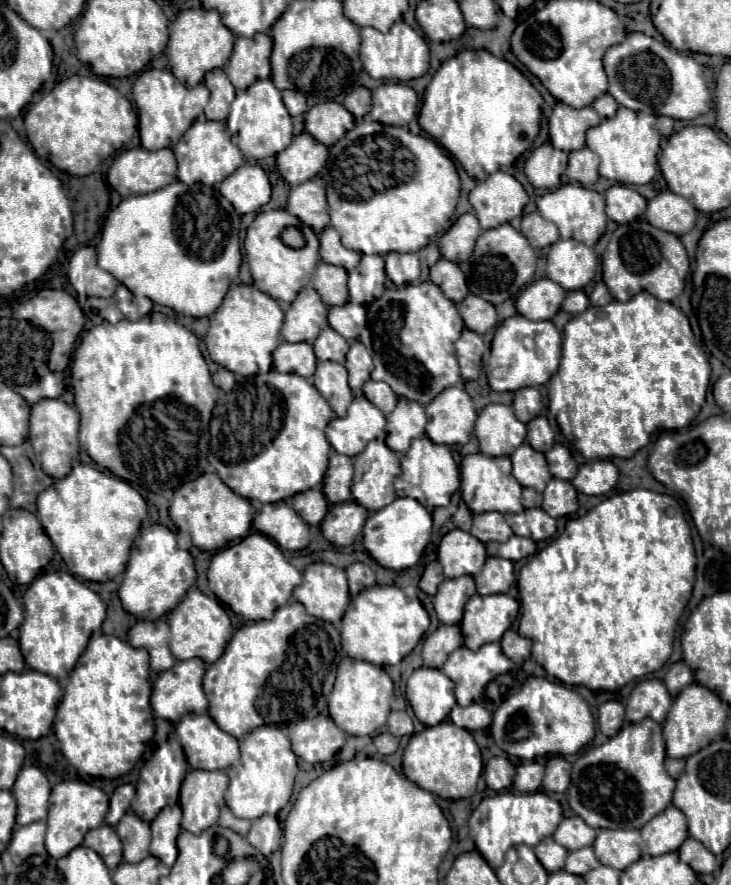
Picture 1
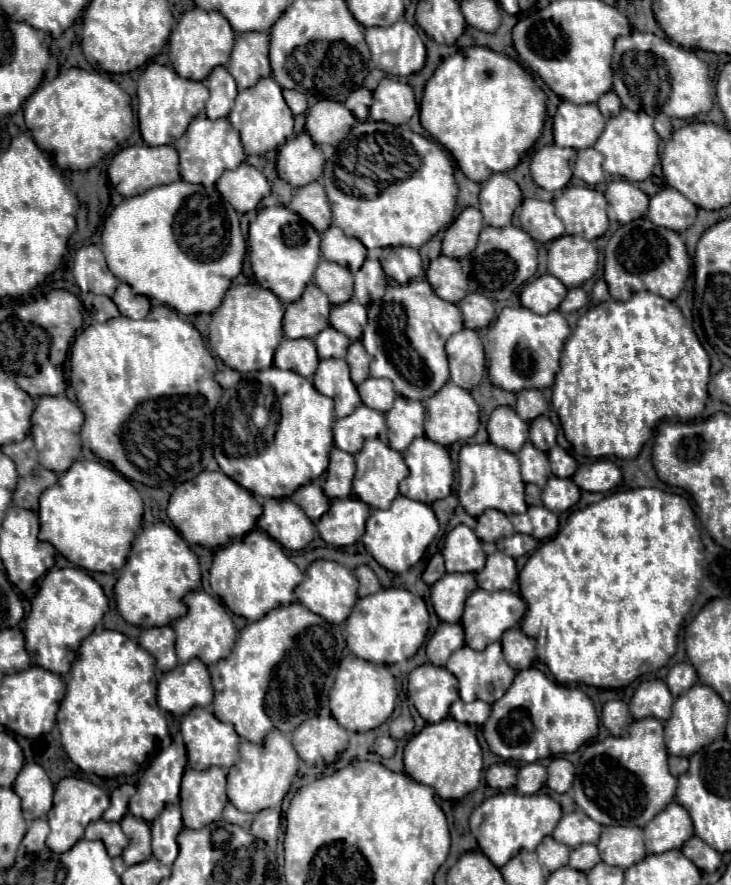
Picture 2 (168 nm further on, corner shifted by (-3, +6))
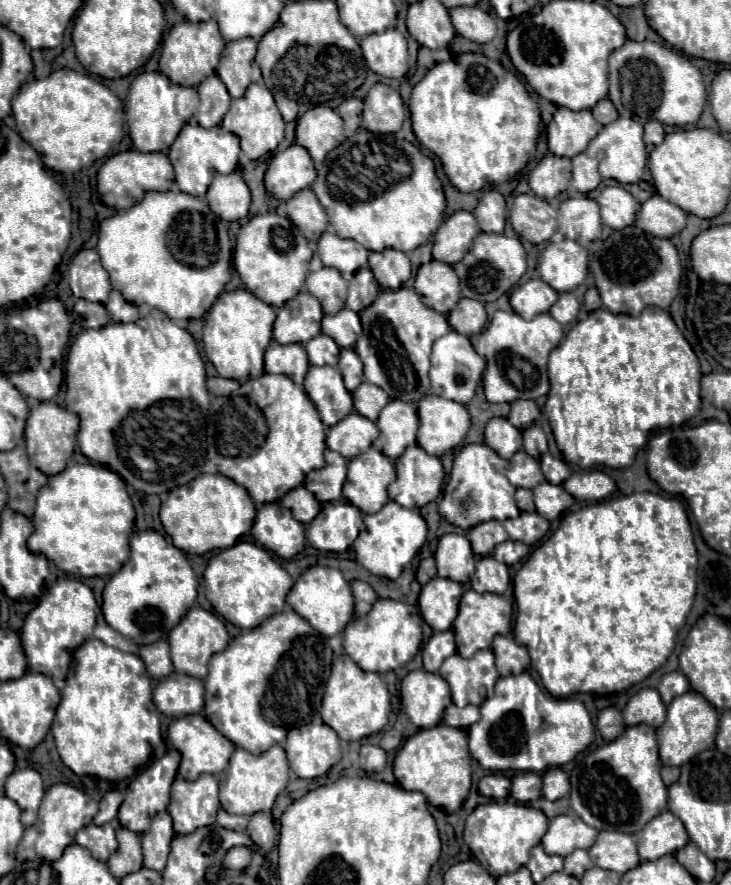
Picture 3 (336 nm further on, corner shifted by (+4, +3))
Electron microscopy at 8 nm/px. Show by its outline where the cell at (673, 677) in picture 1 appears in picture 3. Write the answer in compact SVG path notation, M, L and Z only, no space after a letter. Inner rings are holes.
M680 670L662 676L662 680L658 684L658 692L660 692L664 704L670 704L670 700L674 700L676 696L680 696L680 694L684 694L688 690L690 690L690 684L688 684L686 676Z

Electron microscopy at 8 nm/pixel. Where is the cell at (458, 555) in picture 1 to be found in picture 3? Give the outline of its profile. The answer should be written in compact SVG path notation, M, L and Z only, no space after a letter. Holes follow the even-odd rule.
M444 534L438 540L434 558L438 564L440 578L450 578L460 584L466 584L470 576L474 574L476 560L474 560L474 554L472 554L472 548L466 536Z

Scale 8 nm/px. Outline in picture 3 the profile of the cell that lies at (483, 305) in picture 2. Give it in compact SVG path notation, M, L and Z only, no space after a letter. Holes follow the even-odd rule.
M462 298L456 304L456 308L448 314L448 322L456 332L464 336L472 336L486 326L488 316L482 302L472 300L472 298Z

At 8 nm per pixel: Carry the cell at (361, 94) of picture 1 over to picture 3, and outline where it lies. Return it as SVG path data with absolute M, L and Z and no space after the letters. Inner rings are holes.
M346 98L336 110L338 110L338 114L342 116L342 120L344 120L344 126L346 126L346 130L350 130L350 132L356 132L358 128L360 128L360 112L362 112L362 100L358 100L358 98Z

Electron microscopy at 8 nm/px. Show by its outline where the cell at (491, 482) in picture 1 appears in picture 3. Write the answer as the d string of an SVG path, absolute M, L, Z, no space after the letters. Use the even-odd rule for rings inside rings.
M486 444L464 446L454 458L450 480L444 488L442 502L438 506L440 516L446 522L450 522L462 530L470 530L476 524L482 524L488 520L500 520L502 522L508 518L518 518L520 510L514 502L516 488L506 478L508 468L510 468L510 462L500 458Z

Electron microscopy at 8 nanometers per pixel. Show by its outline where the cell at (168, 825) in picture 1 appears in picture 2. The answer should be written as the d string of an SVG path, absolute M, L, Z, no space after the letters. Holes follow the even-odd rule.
M167 805L167 809L163 809L163 813L151 823L153 857L169 867L177 857L177 849L179 849L177 835L181 829L183 829L183 821L181 821L179 805Z

